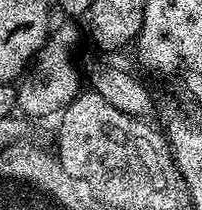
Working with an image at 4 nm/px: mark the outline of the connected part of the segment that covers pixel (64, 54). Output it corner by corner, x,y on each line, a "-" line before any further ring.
64,21
60,28
53,30
44,40
43,47
36,54
30,70
19,80
16,87
16,106
19,114
29,115
32,119
40,119
43,115
55,116
68,107
74,97
82,90
80,71
72,60
72,50
76,47
80,35
76,32
75,22

